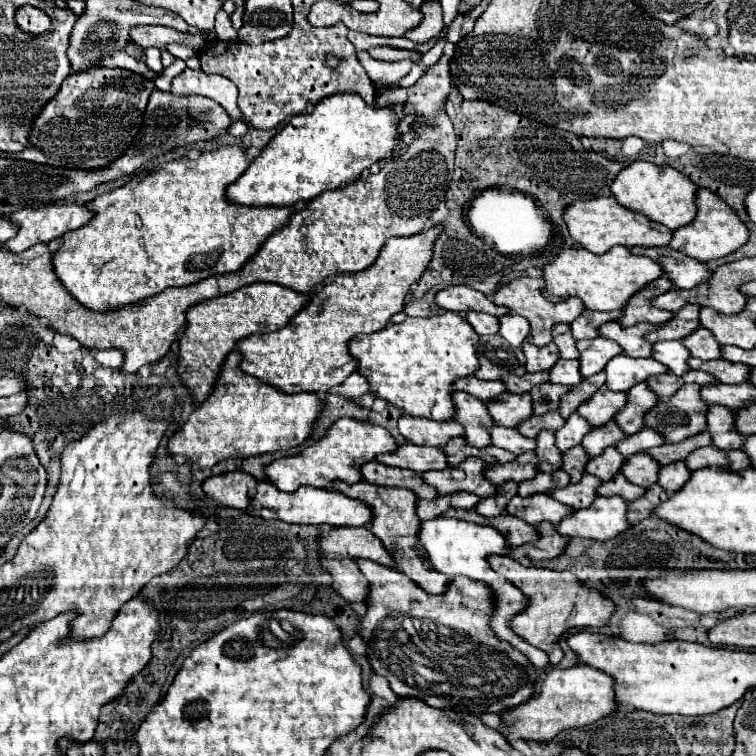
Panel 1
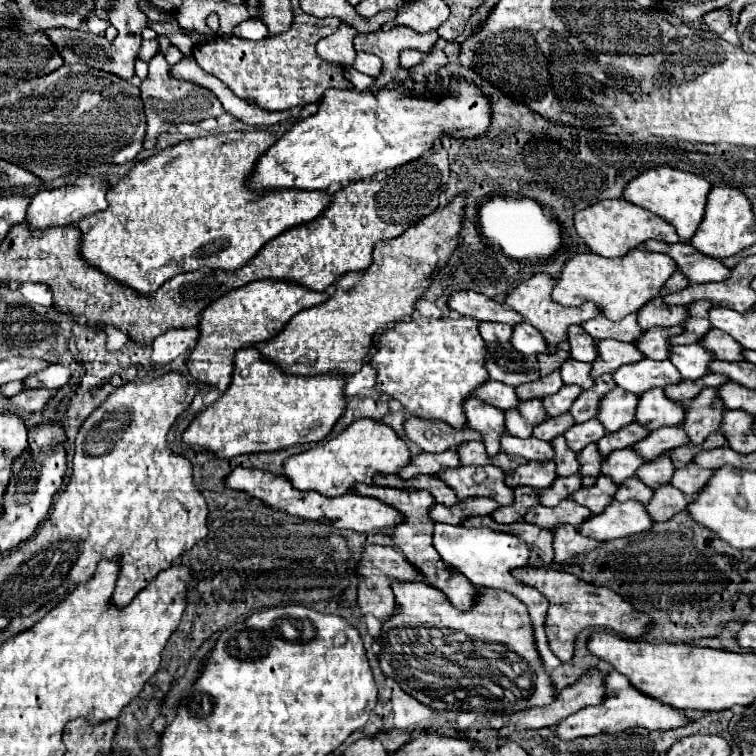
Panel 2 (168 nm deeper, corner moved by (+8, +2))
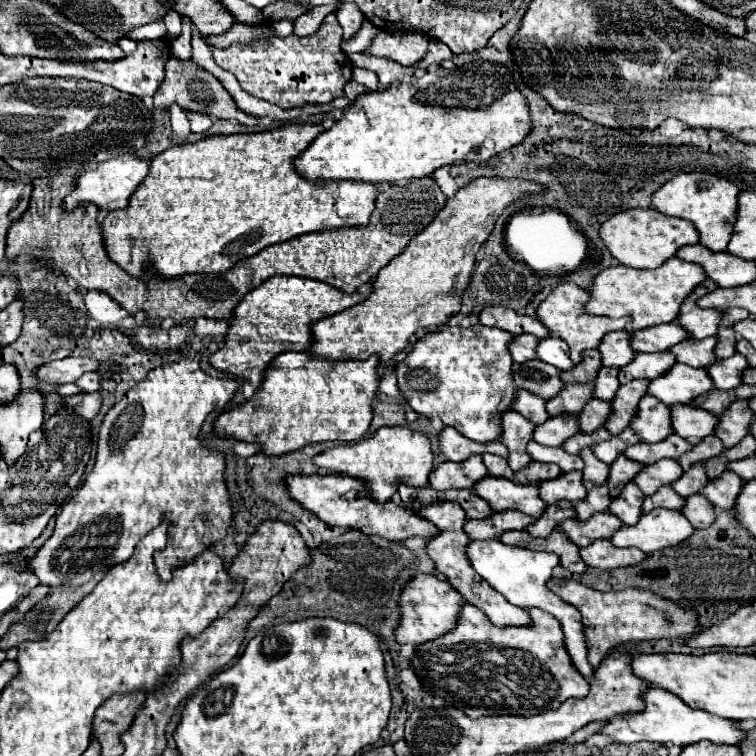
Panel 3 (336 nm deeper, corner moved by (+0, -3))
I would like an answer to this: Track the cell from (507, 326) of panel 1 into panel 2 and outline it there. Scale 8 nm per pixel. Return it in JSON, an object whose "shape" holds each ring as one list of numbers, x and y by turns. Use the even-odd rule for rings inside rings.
{"shape":[[520,322,514,326,512,330,512,338,510,344,524,354,538,354,538,352,546,352,546,342,540,336,540,332,536,328,532,328,532,324,528,322]]}

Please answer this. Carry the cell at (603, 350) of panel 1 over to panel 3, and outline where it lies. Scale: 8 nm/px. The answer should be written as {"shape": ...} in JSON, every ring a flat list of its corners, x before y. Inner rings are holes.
{"shape":[[638,353,630,365,620,369,618,379,620,383,628,383,632,379,656,379,676,363,678,361,672,353]]}

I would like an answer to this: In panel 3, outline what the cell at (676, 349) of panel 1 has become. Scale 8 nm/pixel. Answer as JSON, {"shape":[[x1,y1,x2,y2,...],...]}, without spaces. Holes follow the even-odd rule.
{"shape":[[740,353,728,357,728,359,722,359,714,365,708,367,708,373,710,377,714,379,714,385,716,389,736,389,742,385,742,369,748,369,748,359]]}

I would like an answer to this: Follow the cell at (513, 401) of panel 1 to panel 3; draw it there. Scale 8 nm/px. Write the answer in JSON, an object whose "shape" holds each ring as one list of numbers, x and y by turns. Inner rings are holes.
{"shape":[[562,415,562,417,548,419,544,425,538,425,534,431,534,441,548,447,562,447,562,443,568,437,574,437,578,433,582,433,578,425,578,417]]}

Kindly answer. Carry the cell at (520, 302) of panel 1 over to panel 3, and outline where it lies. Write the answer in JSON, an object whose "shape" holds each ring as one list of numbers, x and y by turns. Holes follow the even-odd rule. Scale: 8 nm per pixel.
{"shape":[[560,283,558,287,552,289,552,293,538,305,538,319,552,331,552,335,564,339,570,347,570,357,574,363,578,363,582,359,582,351,586,349,596,349,604,335,610,331,620,331,624,329,624,325,630,321,628,317,622,319,610,319,610,317,596,317,586,313,584,305,588,301,590,293,582,287,578,287,576,283]]}

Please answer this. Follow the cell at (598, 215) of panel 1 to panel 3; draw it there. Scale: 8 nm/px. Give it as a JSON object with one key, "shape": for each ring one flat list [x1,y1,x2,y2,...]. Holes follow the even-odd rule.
{"shape":[[628,209,624,213,618,213,610,217,602,229,600,237,604,239,606,247,610,249,612,257,616,257,626,267,636,269,656,269,662,265,662,261,668,261,676,255,676,251,684,245,696,245,700,239,696,227,686,219,676,219,662,215,656,209]]}

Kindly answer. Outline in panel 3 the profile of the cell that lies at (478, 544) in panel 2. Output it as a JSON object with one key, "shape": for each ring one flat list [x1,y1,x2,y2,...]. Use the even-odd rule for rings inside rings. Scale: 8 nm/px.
{"shape":[[472,541,466,551,472,561,472,567,480,573,480,577,484,577,484,581,488,581,498,593,502,593,506,597,506,601,510,601,512,605,522,607,522,609,538,607,542,611,552,613,562,623,566,647,568,647,568,653,570,653,574,665,578,667,578,671,586,677,590,677,594,673,594,667,588,663,588,647,584,641,584,625,582,625,580,611,576,607,572,607,570,603,562,601,556,593,552,593,548,589,552,571,560,563,560,557,556,557,556,553,504,545,502,541]]}

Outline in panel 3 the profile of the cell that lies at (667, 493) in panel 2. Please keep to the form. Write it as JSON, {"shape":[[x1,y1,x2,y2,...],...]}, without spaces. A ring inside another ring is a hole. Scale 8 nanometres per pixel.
{"shape":[[704,495,688,497,688,505,682,509,682,513,694,525,694,529,706,529,716,519,714,505]]}

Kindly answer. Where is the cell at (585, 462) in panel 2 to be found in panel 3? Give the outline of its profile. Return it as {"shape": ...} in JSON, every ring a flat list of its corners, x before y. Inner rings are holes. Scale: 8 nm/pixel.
{"shape":[[618,457,612,465,610,465,610,477,608,477,608,489,612,497,618,497,624,489,626,483,634,481,636,473,640,473,640,469,644,469,644,465,628,459,628,457]]}

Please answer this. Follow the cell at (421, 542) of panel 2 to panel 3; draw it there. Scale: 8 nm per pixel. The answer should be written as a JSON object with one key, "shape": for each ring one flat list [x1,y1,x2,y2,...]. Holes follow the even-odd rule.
{"shape":[[446,501,446,503,436,503,436,505,428,505,420,509,420,515,430,519,440,533,428,543,428,555,432,557,432,561,436,563,436,569,450,581,450,585,460,591,460,595,464,597,466,603,476,605,480,611,484,611,488,615,488,619,498,625,498,627,506,627,506,625,532,625,532,619,528,615,526,609,514,607,508,601,504,601,504,597,500,597,500,593,496,593,496,589,492,589,474,569,472,563,468,561,468,557,464,557,464,545,468,545,468,541,472,541,466,533,464,533,464,521,466,521,466,513,458,503]]}

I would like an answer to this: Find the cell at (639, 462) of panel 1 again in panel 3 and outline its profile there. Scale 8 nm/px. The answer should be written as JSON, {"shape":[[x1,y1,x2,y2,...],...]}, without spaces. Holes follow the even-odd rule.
{"shape":[[698,463,698,465,694,465,690,471,686,471,678,481,674,481,674,483,672,483,672,489,674,489,678,495,682,495,682,497,690,497,690,495,700,493,702,485,706,485,708,481,710,481,710,479,708,479,708,475,704,473,704,465]]}

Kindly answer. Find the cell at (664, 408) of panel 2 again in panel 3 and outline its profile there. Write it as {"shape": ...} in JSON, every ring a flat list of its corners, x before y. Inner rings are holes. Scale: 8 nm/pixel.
{"shape":[[672,405,672,425,674,433,698,445,704,437,716,431,718,415,708,413,706,409,696,409,694,405]]}

